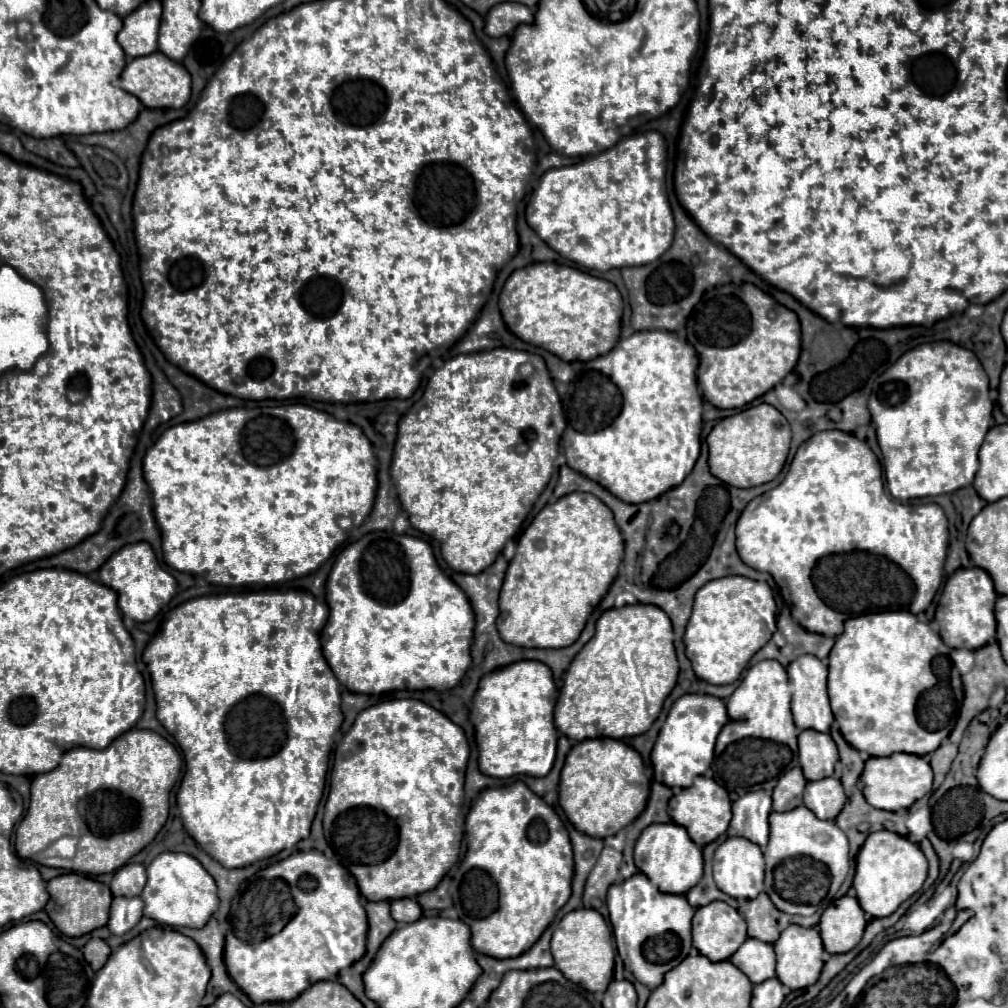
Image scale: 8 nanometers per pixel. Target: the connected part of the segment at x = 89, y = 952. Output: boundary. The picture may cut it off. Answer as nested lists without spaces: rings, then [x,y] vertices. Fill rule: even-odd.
[[[93,937],[93,939],[83,947],[83,957],[85,957],[85,961],[91,965],[93,971],[99,971],[99,969],[105,965],[105,961],[109,959],[109,955],[111,955],[109,945],[107,945],[103,939],[97,939],[97,937]]]

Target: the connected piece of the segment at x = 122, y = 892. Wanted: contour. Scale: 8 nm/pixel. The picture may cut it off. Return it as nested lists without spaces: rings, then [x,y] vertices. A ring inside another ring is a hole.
[[[127,863],[115,871],[111,881],[111,893],[115,897],[137,897],[145,887],[145,867],[139,863]]]

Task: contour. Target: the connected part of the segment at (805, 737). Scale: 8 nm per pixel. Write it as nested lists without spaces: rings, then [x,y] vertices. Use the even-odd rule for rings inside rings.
[[[813,729],[799,733],[799,763],[807,781],[831,777],[837,759],[837,745],[827,733]]]

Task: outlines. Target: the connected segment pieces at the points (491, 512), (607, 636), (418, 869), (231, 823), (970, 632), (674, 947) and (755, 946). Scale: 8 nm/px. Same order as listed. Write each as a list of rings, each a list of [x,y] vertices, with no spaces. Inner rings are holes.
[[[491,349],[491,351],[479,351],[479,353],[465,353],[465,355],[457,355],[449,361],[443,363],[443,367],[439,367],[427,381],[425,393],[423,397],[399,419],[397,425],[397,441],[395,441],[395,449],[393,449],[393,461],[391,461],[391,481],[397,487],[397,497],[403,505],[403,509],[409,515],[411,527],[415,527],[417,531],[433,537],[435,541],[441,543],[441,557],[445,559],[445,563],[457,571],[457,573],[469,573],[469,575],[477,575],[481,571],[485,571],[489,565],[493,565],[493,561],[497,559],[497,555],[503,551],[505,543],[516,537],[533,507],[533,503],[537,501],[537,497],[541,495],[541,491],[545,489],[545,485],[549,483],[552,472],[554,471],[554,459],[557,457],[557,447],[559,447],[559,437],[565,430],[567,421],[562,409],[561,399],[553,387],[553,381],[549,377],[549,371],[545,367],[545,361],[539,355],[531,355],[527,351],[517,351],[517,349]],[[523,363],[531,363],[533,365],[533,375],[531,377],[523,377],[519,373],[519,367]]]
[[[627,605],[621,609],[605,611],[597,621],[597,631],[593,639],[577,653],[571,661],[563,689],[555,707],[555,725],[573,741],[611,737],[623,739],[649,731],[653,721],[663,709],[663,701],[677,683],[677,657],[673,647],[673,627],[665,611],[655,605]]]
[[[397,699],[397,701],[387,701],[379,705],[371,705],[363,709],[349,733],[343,737],[335,751],[335,761],[333,761],[333,771],[329,777],[329,795],[325,803],[325,817],[323,817],[323,829],[329,845],[333,847],[339,863],[357,879],[359,891],[367,901],[393,901],[393,899],[403,899],[403,897],[417,897],[421,893],[433,891],[443,875],[451,869],[451,865],[459,857],[459,845],[455,839],[455,817],[461,809],[463,803],[463,781],[465,781],[465,767],[469,759],[469,745],[465,739],[465,733],[459,725],[455,725],[449,717],[445,717],[441,711],[433,709],[431,705],[419,701],[419,699]]]
[[[263,589],[259,591],[250,591],[242,593],[228,593],[220,595],[205,595],[203,597],[197,597],[197,599],[191,599],[191,601],[185,601],[181,603],[179,607],[175,607],[168,613],[160,630],[153,637],[153,641],[147,645],[147,649],[143,651],[143,661],[147,663],[147,671],[151,675],[151,685],[153,685],[153,691],[155,691],[155,699],[157,699],[157,719],[161,721],[161,725],[173,735],[173,739],[177,741],[177,745],[183,749],[183,755],[185,755],[185,775],[181,779],[181,785],[179,785],[179,791],[177,791],[177,807],[181,811],[181,819],[183,819],[183,825],[187,829],[187,833],[215,859],[219,861],[223,867],[247,867],[247,865],[253,865],[261,859],[269,859],[273,855],[277,855],[279,851],[283,849],[291,849],[297,841],[309,837],[309,829],[311,829],[311,823],[313,823],[313,817],[315,817],[315,811],[317,811],[317,805],[323,796],[323,791],[327,782],[329,762],[333,757],[333,735],[339,731],[341,727],[341,721],[343,721],[343,713],[339,709],[339,703],[341,703],[341,695],[339,695],[339,681],[335,679],[333,671],[329,669],[323,653],[321,653],[321,641],[319,641],[319,635],[321,635],[321,629],[327,621],[327,605],[325,603],[319,603],[311,593],[302,590],[287,590],[283,593],[279,590]]]
[[[957,569],[945,583],[935,619],[939,623],[939,635],[951,649],[975,651],[987,643],[995,641],[995,587],[983,569]]]
[[[643,873],[611,885],[607,891],[607,907],[625,969],[649,989],[659,987],[665,973],[679,965],[691,951],[691,919],[695,909],[685,901],[685,895],[661,893]]]
[[[747,939],[729,959],[735,967],[739,967],[751,983],[761,983],[775,977],[775,953],[773,945],[765,945],[757,939]]]

